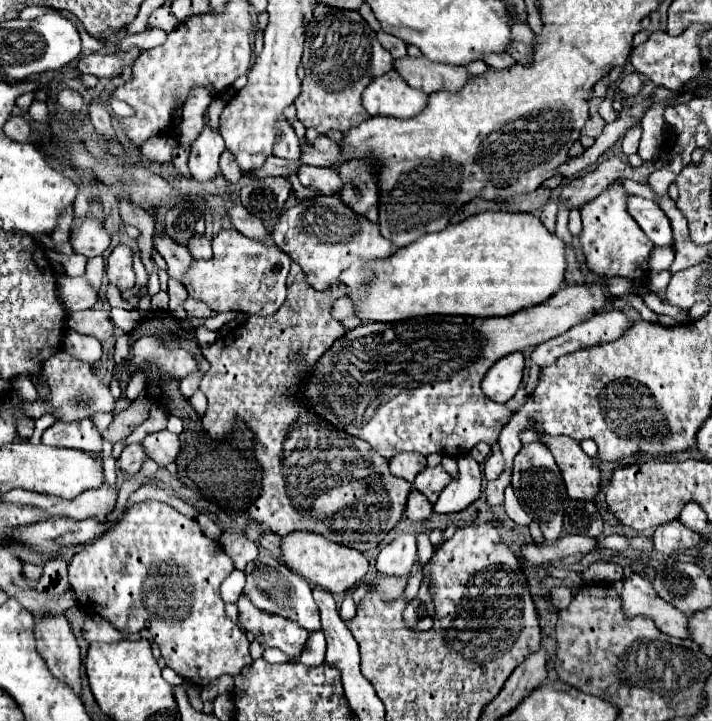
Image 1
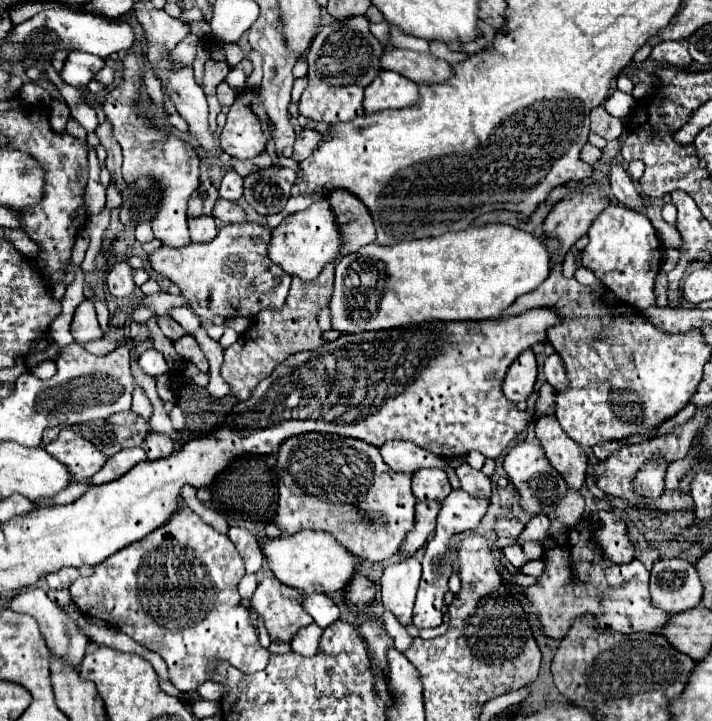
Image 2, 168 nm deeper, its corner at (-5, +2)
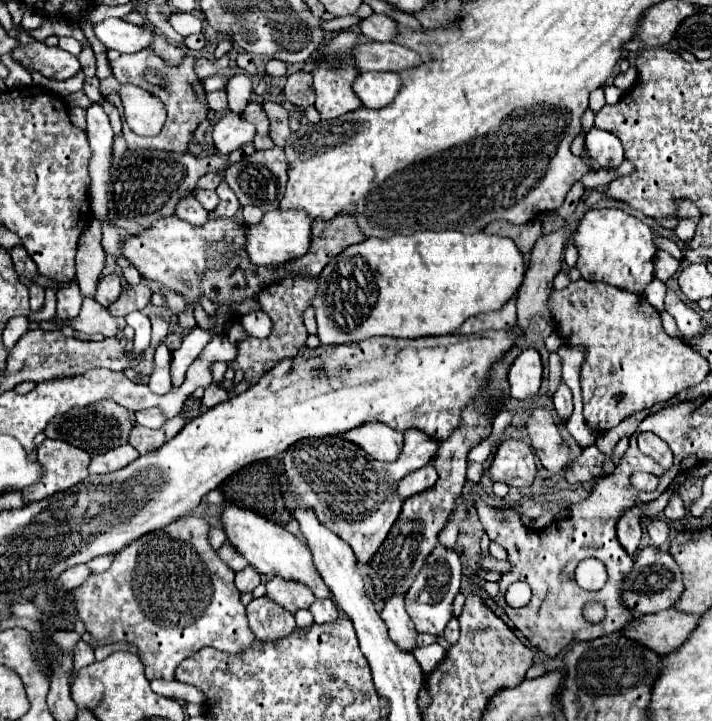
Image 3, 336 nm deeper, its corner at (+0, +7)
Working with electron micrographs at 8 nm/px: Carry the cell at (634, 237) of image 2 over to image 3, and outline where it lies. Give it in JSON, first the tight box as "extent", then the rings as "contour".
{"extent":[572,208,656,294],"contour":[[[618,208],[588,210],[572,236],[572,242],[580,254],[576,268],[584,280],[604,282],[634,294],[642,294],[654,280],[656,246],[652,242],[652,234],[654,230],[646,222],[636,220]]]}

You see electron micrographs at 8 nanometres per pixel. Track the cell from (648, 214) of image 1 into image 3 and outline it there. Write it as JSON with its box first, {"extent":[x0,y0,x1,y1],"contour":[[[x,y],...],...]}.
{"extent":[584,126,624,168],"contour":[[[596,126],[584,132],[584,144],[590,152],[590,158],[594,158],[602,168],[618,168],[624,160],[620,140],[614,134],[604,132]]]}

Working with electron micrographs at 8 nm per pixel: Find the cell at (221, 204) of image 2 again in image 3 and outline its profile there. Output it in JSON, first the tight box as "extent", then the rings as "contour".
{"extent":[192,188,218,212],"contour":[[[196,188],[192,194],[196,196],[196,200],[198,200],[208,212],[212,212],[212,210],[216,208],[216,204],[218,204],[218,194],[216,194],[214,190],[200,190],[200,188]]]}

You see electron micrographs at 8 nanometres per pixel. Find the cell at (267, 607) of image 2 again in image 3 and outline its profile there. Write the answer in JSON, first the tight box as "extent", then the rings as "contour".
{"extent":[266,578,316,614],"contour":[[[272,578],[266,584],[266,588],[268,588],[268,596],[292,614],[300,608],[308,608],[312,604],[312,600],[316,600],[316,596],[312,594],[312,590],[308,586],[304,586],[300,582],[284,580],[284,578]]]}

